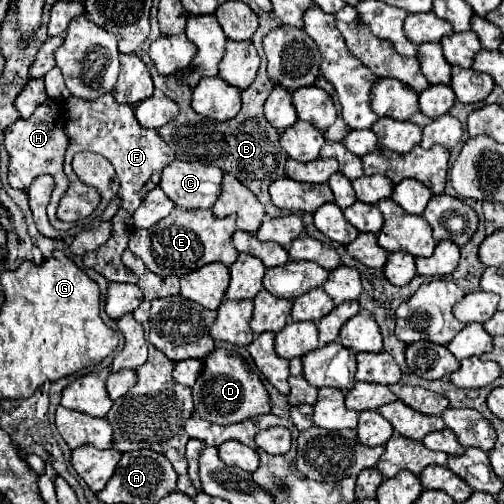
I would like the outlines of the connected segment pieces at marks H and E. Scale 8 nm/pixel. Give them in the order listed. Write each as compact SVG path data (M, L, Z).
M49 98L45 104L41 104L31 118L23 120L19 118L17 122L9 124L5 130L5 148L9 152L9 184L13 188L29 188L31 182L37 176L49 174L55 178L55 188L51 194L51 202L47 206L47 214L49 214L49 222L57 228L57 230L67 230L73 228L73 224L61 222L59 218L55 218L55 210L59 204L59 198L63 196L63 192L67 190L67 178L63 174L63 156L67 150L67 134L65 134L65 104L61 104L61 100L57 98Z
M173 210L155 226L147 230L135 230L129 240L129 250L159 276L185 276L211 262L223 262L225 266L231 266L239 256L231 244L233 232L235 216L217 218L211 210Z

